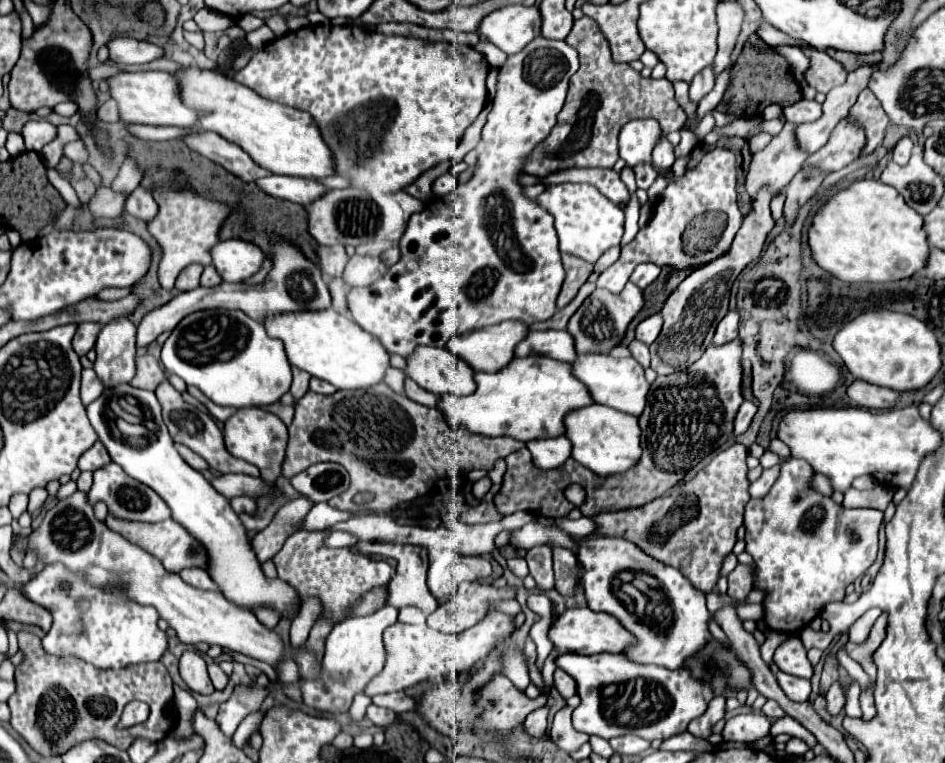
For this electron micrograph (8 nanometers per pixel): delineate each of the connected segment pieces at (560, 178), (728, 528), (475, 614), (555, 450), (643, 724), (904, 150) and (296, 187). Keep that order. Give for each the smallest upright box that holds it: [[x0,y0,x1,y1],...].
[[543,168,629,206],[595,444,749,592],[427,582,515,634],[527,436,571,470],[557,654,713,740],[893,138,913,166],[255,176,325,204]]

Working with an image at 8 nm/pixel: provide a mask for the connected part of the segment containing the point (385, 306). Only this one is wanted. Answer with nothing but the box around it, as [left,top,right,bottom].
[347,36,579,358]

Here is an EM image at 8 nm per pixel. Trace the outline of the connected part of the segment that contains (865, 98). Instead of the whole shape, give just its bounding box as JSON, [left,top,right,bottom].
[847,90,889,158]

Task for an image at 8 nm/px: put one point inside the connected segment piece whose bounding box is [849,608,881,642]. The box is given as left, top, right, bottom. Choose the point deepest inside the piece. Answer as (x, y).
(858, 632)

